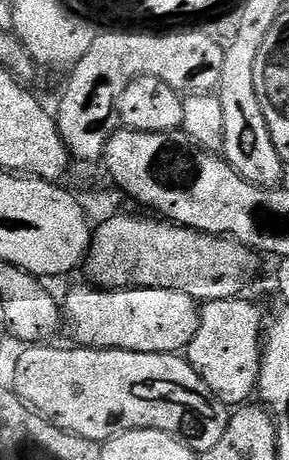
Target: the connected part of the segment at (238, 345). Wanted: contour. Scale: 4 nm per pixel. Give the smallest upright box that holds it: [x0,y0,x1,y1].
[185,298,264,406]

